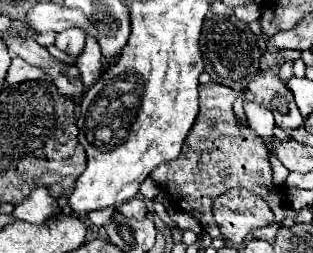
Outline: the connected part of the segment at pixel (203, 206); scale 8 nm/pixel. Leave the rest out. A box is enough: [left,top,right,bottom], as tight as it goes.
[150,83,294,237]

